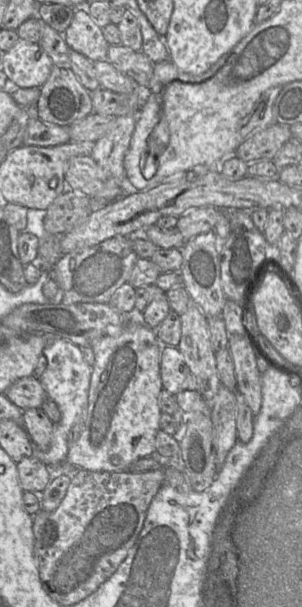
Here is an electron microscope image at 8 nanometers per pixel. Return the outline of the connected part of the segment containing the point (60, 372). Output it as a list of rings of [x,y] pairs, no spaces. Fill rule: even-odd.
[[[56,338],[49,341],[42,354],[46,357],[47,367],[39,377],[39,381],[47,397],[56,403],[61,413],[61,419],[59,422],[54,423],[49,449],[42,451],[34,446],[32,457],[39,459],[49,467],[59,467],[65,463],[67,458],[69,434],[81,415],[87,413],[92,366],[84,360],[81,349],[66,339]]]

